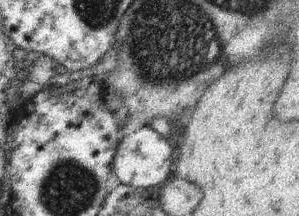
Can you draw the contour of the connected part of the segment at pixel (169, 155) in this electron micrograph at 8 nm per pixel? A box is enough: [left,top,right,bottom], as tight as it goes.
[113,124,176,189]

